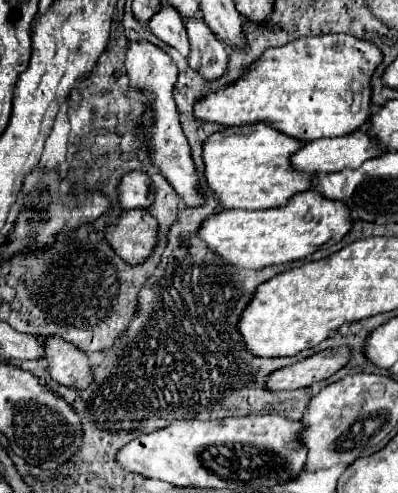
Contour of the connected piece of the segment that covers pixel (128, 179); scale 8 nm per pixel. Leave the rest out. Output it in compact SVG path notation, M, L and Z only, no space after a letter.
M130 171L118 183L118 203L122 209L146 209L152 203L152 187L148 187L150 179L142 171Z

